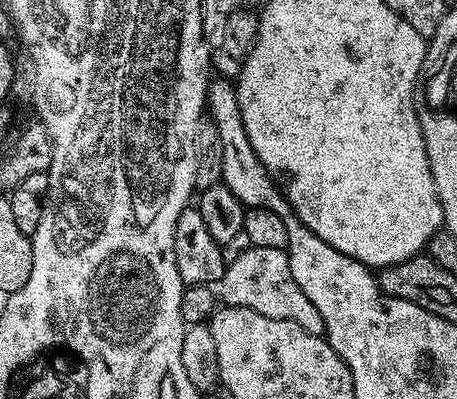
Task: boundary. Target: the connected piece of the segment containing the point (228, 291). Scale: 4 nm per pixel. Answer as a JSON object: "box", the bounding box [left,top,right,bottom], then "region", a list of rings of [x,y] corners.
{"box":[216,246,326,336],"region":[[[246,246],[235,260],[227,263],[224,274],[216,281],[216,296],[218,300],[222,299],[223,305],[256,310],[256,314],[264,314],[264,318],[291,320],[317,336],[326,331],[316,306],[304,298],[304,290],[300,290],[292,278],[290,259],[285,248]]]}

